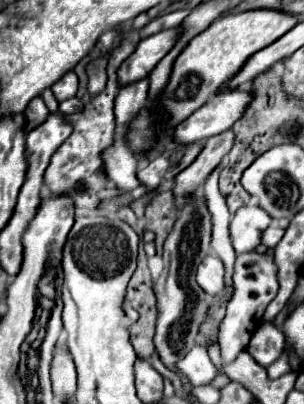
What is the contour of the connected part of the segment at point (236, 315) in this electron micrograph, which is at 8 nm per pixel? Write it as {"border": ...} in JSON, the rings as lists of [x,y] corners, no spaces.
{"border":[[[244,253],[236,257],[234,263],[234,295],[226,307],[226,315],[222,319],[220,331],[218,331],[218,343],[222,349],[222,363],[232,363],[240,351],[246,349],[252,331],[260,323],[264,309],[278,293],[278,281],[276,281],[276,265],[274,259],[260,253]]]}

